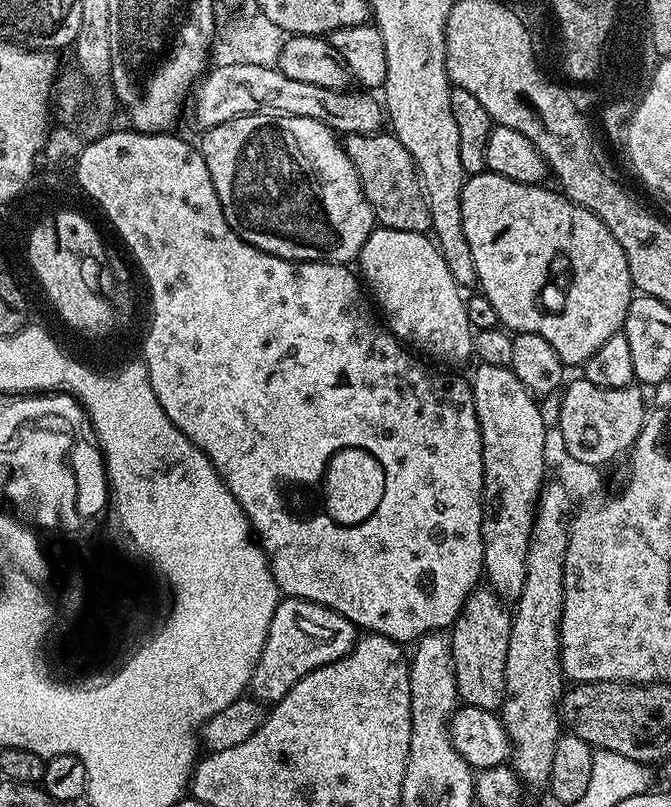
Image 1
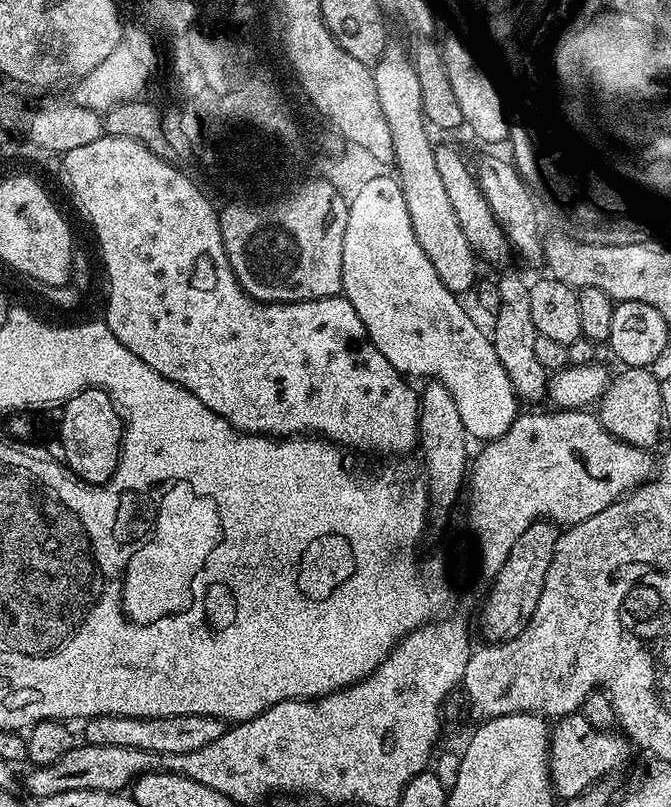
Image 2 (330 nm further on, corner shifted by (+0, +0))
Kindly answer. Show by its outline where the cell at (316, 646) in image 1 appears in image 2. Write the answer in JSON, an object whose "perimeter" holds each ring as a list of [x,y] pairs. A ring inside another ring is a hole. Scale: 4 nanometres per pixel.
{"perimeter":[[[202,714],[134,718],[133,716],[89,716],[83,721],[83,743],[94,746],[130,746],[130,750],[150,750],[150,754],[190,754],[210,746],[226,731],[225,721]]]}

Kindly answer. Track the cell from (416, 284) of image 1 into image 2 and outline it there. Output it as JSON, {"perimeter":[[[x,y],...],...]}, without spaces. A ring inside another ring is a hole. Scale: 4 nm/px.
{"perimeter":[[[387,174],[382,177],[371,179],[369,183],[347,205],[346,211],[346,230],[344,231],[344,241],[342,242],[342,294],[354,306],[354,310],[358,314],[358,318],[362,318],[362,322],[366,326],[369,338],[374,342],[374,346],[386,358],[386,362],[390,362],[390,366],[394,366],[400,371],[400,375],[405,378],[413,378],[412,376],[428,376],[429,381],[441,384],[450,392],[454,398],[454,403],[458,406],[458,415],[462,418],[462,426],[466,426],[469,437],[473,441],[487,442],[498,438],[502,434],[506,434],[506,430],[510,430],[510,426],[515,422],[518,415],[518,401],[516,392],[512,388],[510,378],[506,378],[506,370],[502,370],[502,362],[498,362],[498,354],[494,354],[494,346],[487,331],[480,332],[480,328],[474,321],[468,317],[468,312],[459,304],[457,295],[449,290],[446,285],[438,278],[437,271],[420,246],[418,240],[414,238],[412,223],[409,220],[409,214],[406,210],[404,195],[400,193],[400,181],[395,175]]]}

